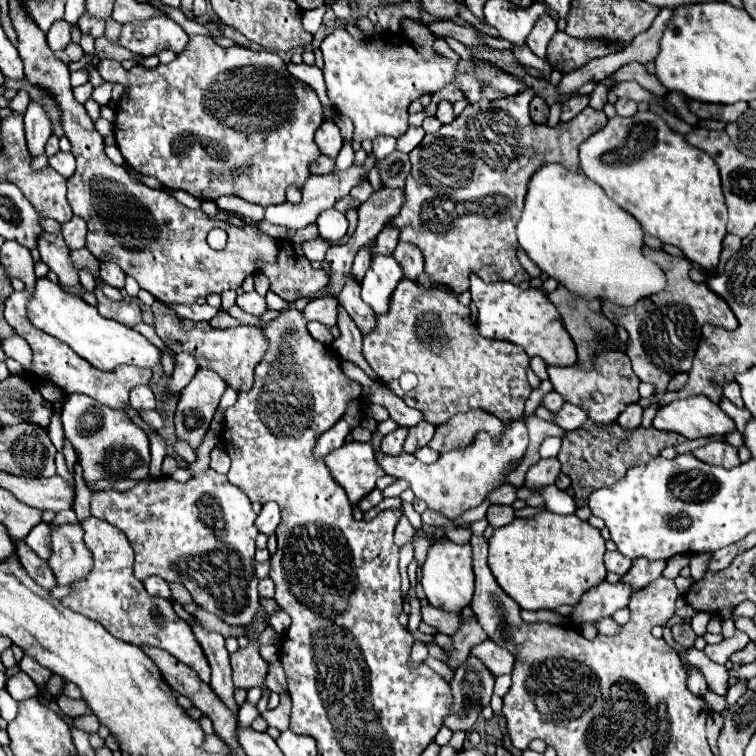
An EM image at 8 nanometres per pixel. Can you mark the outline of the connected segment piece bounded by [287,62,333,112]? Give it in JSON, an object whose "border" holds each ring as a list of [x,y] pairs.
{"border":[[[289,62],[289,64],[287,64],[287,70],[289,70],[297,80],[309,84],[309,86],[319,94],[321,104],[323,104],[329,112],[333,112],[333,102],[329,100],[329,96],[327,95],[322,70],[319,70],[315,64],[311,66],[311,64],[305,64],[305,62],[303,62],[303,64],[293,64],[293,62]]]}

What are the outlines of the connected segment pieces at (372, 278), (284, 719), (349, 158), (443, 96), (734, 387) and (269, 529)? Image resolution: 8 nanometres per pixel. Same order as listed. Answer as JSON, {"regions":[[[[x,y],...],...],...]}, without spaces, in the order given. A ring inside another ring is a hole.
{"regions":[[[[375,254],[371,268],[367,270],[361,282],[363,302],[369,304],[375,310],[375,314],[387,312],[389,298],[401,278],[403,278],[403,270],[391,254]]],[[[287,693],[281,694],[282,698],[276,710],[268,710],[262,714],[269,726],[279,729],[281,732],[289,728],[291,699]]],[[[351,142],[344,143],[342,149],[340,150],[335,163],[334,171],[338,172],[341,170],[346,170],[352,165],[354,160],[354,150],[352,148]]],[[[448,84],[439,92],[436,92],[432,95],[431,98],[431,104],[428,107],[428,117],[429,116],[435,116],[436,110],[437,110],[437,103],[439,103],[441,100],[447,100],[451,103],[457,102],[459,100],[462,100],[464,98],[463,92],[457,88],[454,84]]],[[[729,382],[723,386],[723,394],[725,398],[729,398],[735,406],[743,408],[743,400],[741,400],[741,392],[739,392],[739,384],[737,382]]],[[[267,502],[263,506],[263,510],[259,512],[259,516],[255,520],[255,526],[259,528],[259,532],[271,536],[275,532],[275,528],[279,526],[279,520],[281,520],[281,510],[279,510],[277,502]]]]}

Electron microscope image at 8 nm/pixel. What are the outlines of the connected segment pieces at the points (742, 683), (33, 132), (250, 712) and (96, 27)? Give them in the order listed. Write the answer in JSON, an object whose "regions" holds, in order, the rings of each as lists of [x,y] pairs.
{"regions":[[[[739,679],[739,681],[730,686],[726,694],[727,708],[726,711],[746,692],[746,680]]],[[[29,102],[25,112],[25,136],[27,136],[29,152],[33,158],[43,154],[45,142],[51,136],[51,132],[53,132],[53,126],[47,110],[37,102]]],[[[245,702],[241,708],[239,708],[239,726],[241,728],[251,728],[251,722],[259,716],[257,708],[249,702]]],[[[81,16],[79,18],[79,30],[81,30],[81,34],[89,34],[89,36],[93,36],[95,40],[97,38],[101,38],[103,36],[103,30],[105,30],[105,22],[99,22],[97,18],[91,18],[91,16]]]]}

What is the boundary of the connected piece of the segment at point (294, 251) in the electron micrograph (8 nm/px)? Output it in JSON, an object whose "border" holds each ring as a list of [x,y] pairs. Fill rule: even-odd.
{"border":[[[317,224],[305,226],[305,228],[297,230],[293,236],[279,240],[279,260],[277,260],[275,264],[263,264],[263,262],[259,262],[259,272],[263,272],[263,274],[269,278],[271,290],[273,290],[277,296],[281,296],[283,300],[287,300],[287,302],[295,302],[295,300],[299,300],[299,298],[313,296],[313,294],[317,294],[321,288],[325,288],[327,282],[329,282],[329,276],[325,274],[325,270],[323,270],[323,268],[315,270],[315,268],[311,266],[311,262],[309,262],[309,260],[303,256],[303,252],[301,252],[301,244],[303,244],[305,240],[313,240],[313,238],[317,238]]]}

